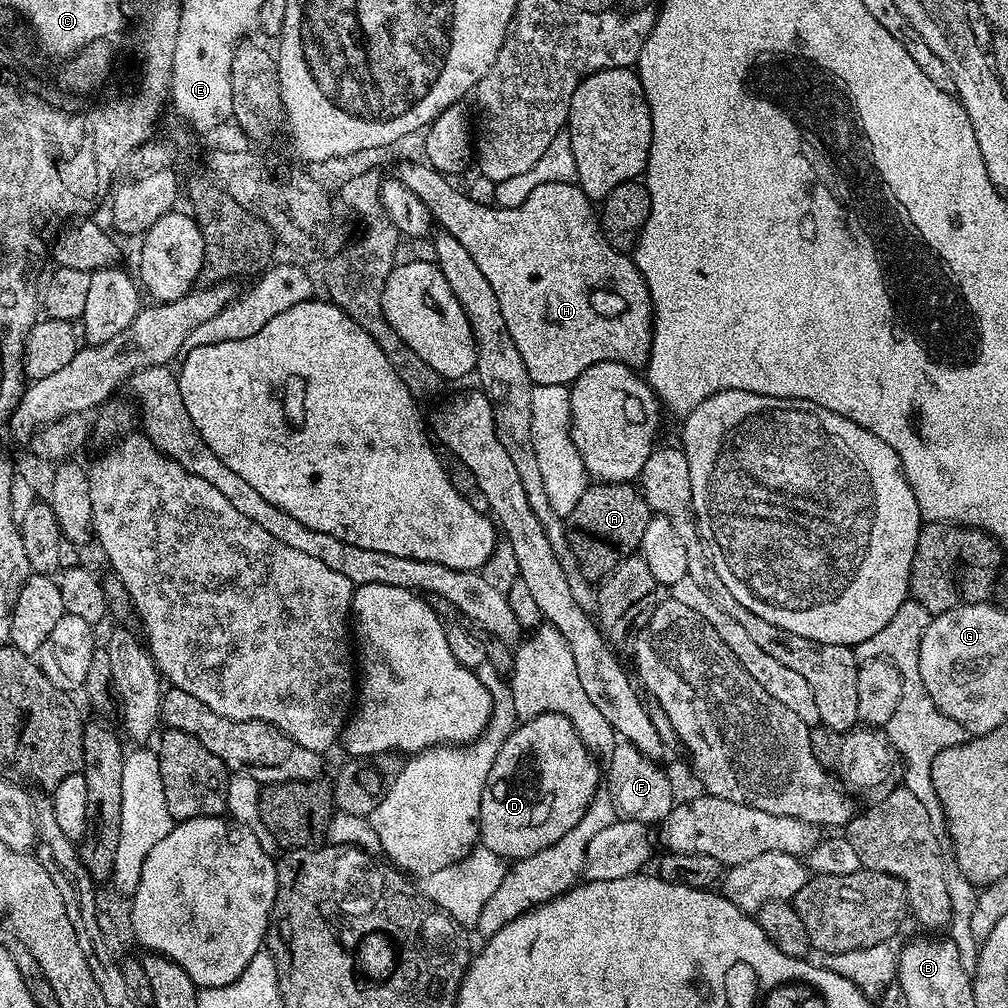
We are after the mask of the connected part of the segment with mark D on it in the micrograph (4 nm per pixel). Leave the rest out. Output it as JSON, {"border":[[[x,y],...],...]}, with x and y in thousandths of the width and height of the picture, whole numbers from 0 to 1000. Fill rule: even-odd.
{"border":[[[543,706],[537,710],[531,710],[529,714],[513,717],[512,723],[504,729],[502,736],[498,736],[498,744],[494,744],[494,752],[490,752],[490,760],[486,760],[486,768],[482,772],[482,780],[478,784],[475,832],[478,834],[479,840],[490,843],[490,847],[499,849],[501,854],[511,855],[518,851],[526,851],[526,847],[534,847],[534,843],[542,843],[542,839],[550,839],[550,835],[554,835],[554,831],[558,831],[558,827],[565,827],[565,823],[569,823],[569,819],[573,819],[577,808],[581,808],[585,796],[591,791],[592,786],[596,785],[597,762],[596,759],[594,762],[591,757],[593,757],[592,751],[572,731],[565,712],[553,706]]]}

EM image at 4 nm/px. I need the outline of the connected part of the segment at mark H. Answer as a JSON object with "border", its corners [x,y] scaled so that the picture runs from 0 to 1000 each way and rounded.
{"border":[[[424,161],[399,164],[395,171],[395,178],[407,188],[411,188],[411,192],[415,192],[415,196],[419,196],[422,204],[429,209],[430,219],[439,229],[450,232],[450,236],[454,236],[454,240],[458,240],[458,245],[466,252],[466,256],[470,256],[470,260],[474,260],[474,268],[478,268],[482,280],[486,280],[486,284],[490,284],[490,292],[494,292],[494,305],[498,308],[498,315],[502,315],[502,327],[506,327],[506,335],[510,335],[510,343],[514,343],[514,351],[518,351],[518,359],[522,359],[522,371],[526,371],[526,375],[532,381],[541,381],[549,386],[553,383],[566,382],[567,378],[573,375],[573,371],[577,371],[577,367],[602,357],[612,357],[614,361],[619,361],[628,367],[638,366],[642,362],[643,352],[648,345],[647,293],[643,290],[643,285],[633,268],[630,257],[626,253],[615,250],[609,244],[605,244],[605,240],[599,235],[599,229],[595,227],[595,215],[592,207],[589,205],[588,199],[583,197],[583,193],[575,188],[574,183],[542,181],[538,185],[534,185],[534,188],[530,188],[530,192],[526,192],[526,196],[522,196],[522,200],[518,200],[518,204],[513,206],[489,204],[487,206],[484,202],[475,202],[474,199],[459,194],[454,188],[448,187],[447,181],[444,180],[447,178],[441,172],[434,171]]]}

